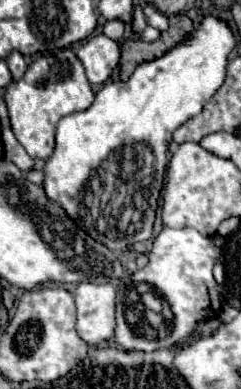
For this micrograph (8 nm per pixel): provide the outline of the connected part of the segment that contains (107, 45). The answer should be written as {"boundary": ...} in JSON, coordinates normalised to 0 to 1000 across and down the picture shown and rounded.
{"boundary":[[[394,90],[344,111],[320,147],[353,167],[369,213],[427,219],[494,167],[494,116],[436,90]]]}

